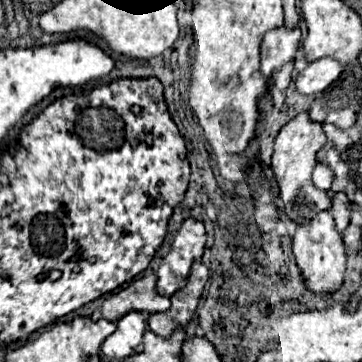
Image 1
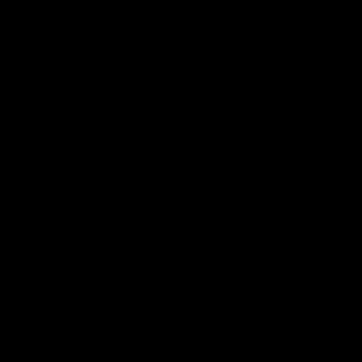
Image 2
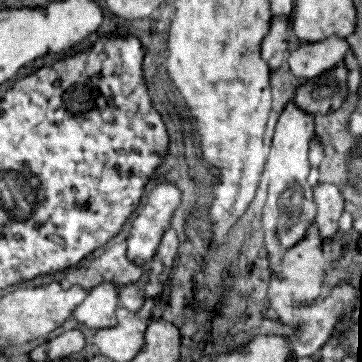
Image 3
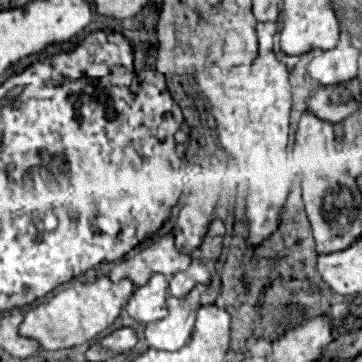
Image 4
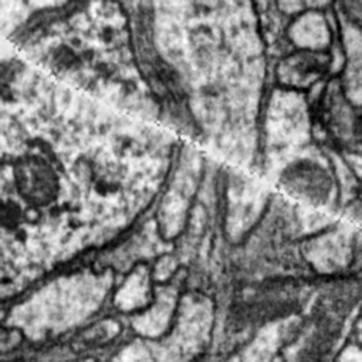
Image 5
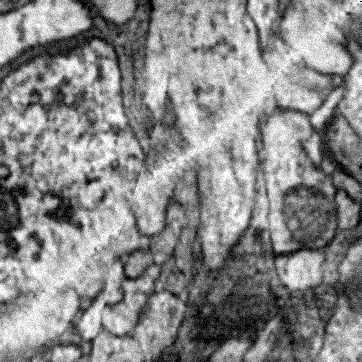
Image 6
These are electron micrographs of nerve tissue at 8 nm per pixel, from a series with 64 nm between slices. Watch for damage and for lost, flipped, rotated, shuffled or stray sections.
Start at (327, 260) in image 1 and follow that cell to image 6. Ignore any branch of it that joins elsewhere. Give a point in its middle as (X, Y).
(301, 270)

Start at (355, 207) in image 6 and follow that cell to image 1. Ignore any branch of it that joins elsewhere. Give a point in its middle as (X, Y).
(341, 209)

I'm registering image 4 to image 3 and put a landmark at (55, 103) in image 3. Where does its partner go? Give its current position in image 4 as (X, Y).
(76, 97)

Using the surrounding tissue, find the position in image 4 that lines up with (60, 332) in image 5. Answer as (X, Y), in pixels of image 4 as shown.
(73, 339)

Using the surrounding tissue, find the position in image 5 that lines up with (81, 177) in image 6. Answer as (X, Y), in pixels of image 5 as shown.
(112, 141)

